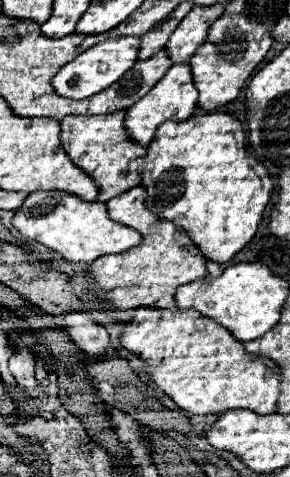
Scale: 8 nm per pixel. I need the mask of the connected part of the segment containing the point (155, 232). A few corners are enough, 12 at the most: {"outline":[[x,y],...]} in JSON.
{"outline":[[138,185],[106,203],[142,243],[90,263],[104,311],[176,311],[206,277],[186,233],[154,221]]}

